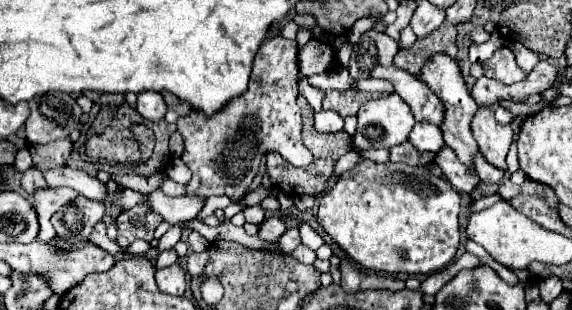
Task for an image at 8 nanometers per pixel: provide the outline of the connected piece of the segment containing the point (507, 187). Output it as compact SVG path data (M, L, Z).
M506 176L506 178L500 182L500 188L498 188L498 192L500 192L500 196L502 196L504 200L512 200L512 196L516 196L516 194L520 192L520 186L512 184L512 182L510 182L510 178Z

